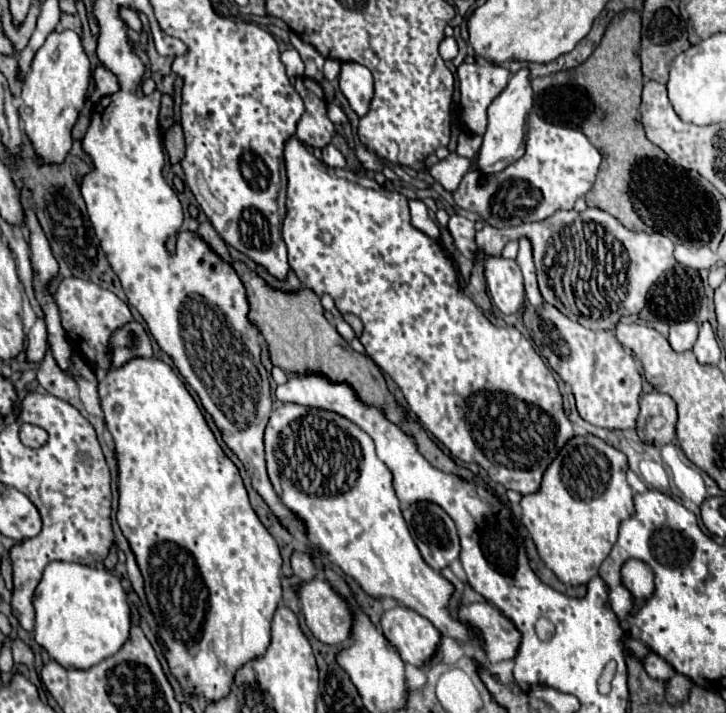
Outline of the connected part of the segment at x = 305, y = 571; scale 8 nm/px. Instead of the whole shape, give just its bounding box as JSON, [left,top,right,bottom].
[292,551,318,583]

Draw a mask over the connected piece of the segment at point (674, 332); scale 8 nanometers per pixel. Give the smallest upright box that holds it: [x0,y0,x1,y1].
[668,319,698,353]

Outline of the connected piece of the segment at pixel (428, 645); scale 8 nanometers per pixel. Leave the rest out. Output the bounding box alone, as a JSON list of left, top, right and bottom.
[380,605,442,667]

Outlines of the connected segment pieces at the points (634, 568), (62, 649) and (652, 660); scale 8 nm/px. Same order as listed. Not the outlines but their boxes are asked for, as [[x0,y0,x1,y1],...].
[[622,559,654,611],[34,561,132,669],[644,651,676,679]]

